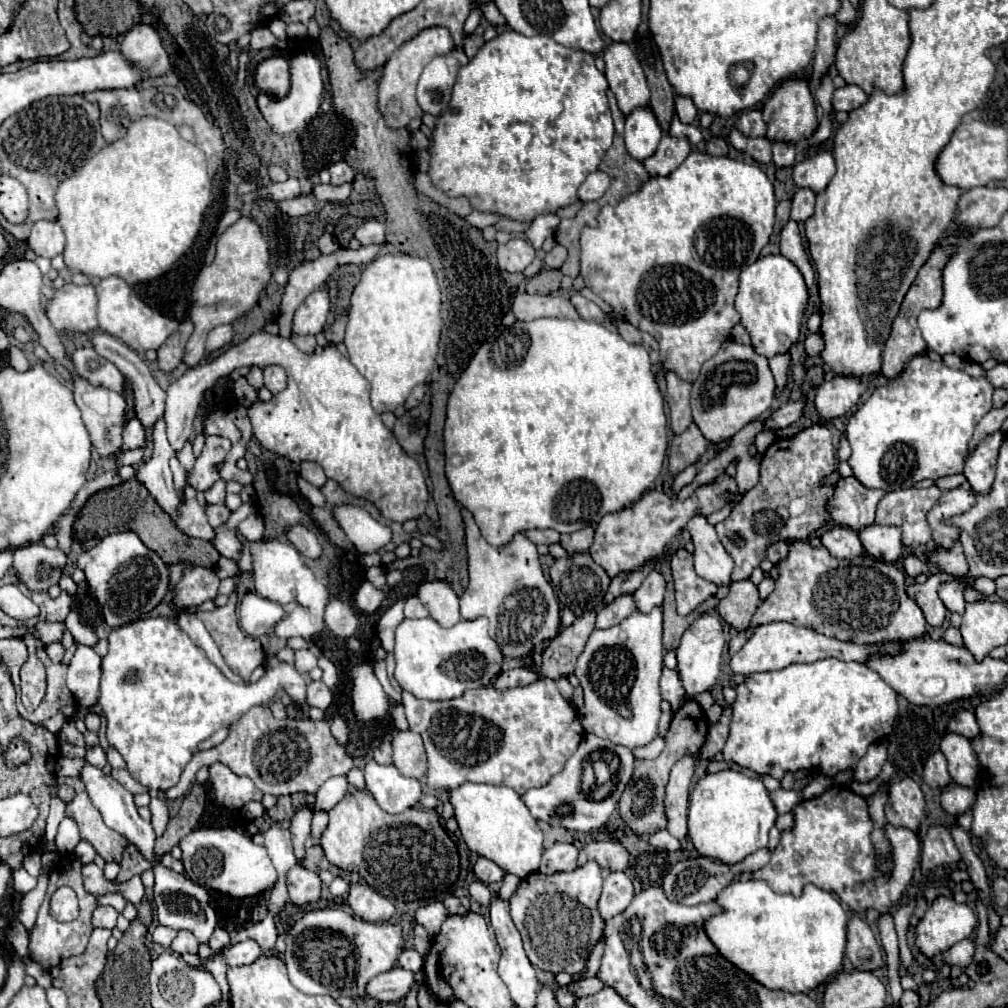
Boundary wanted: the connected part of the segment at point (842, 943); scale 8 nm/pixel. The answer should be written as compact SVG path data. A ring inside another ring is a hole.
M762 880L732 882L718 894L726 912L706 922L706 934L726 960L770 990L808 994L842 972L846 954L848 914L838 898L814 884L804 886L800 898L776 894Z

